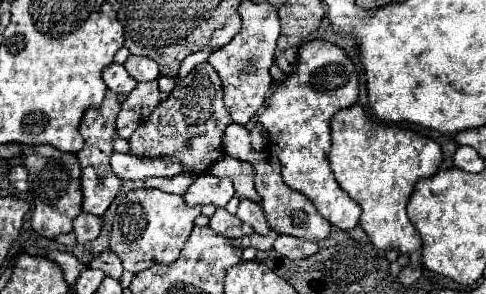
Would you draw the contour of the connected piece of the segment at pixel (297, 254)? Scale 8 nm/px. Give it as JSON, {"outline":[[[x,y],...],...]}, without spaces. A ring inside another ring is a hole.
{"outline":[[[278,236],[274,242],[274,250],[286,256],[288,260],[304,260],[318,252],[318,244],[308,240],[296,240],[292,236]]]}

